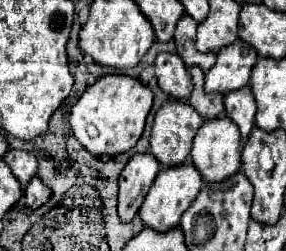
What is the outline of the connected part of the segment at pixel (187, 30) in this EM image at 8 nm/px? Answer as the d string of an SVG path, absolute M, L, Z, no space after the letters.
M183 16L175 30L177 54L183 58L187 68L199 66L201 70L207 72L215 64L215 54L199 54L195 50L195 32L197 32L197 22L191 20L191 16Z

